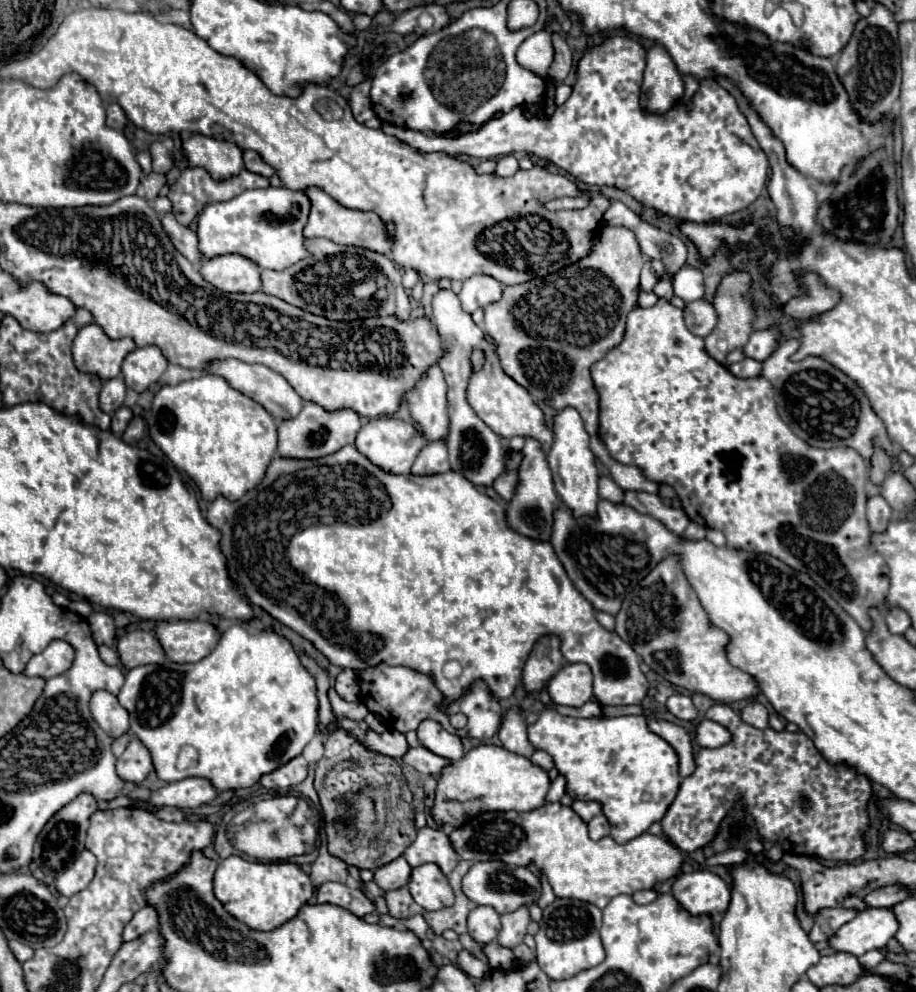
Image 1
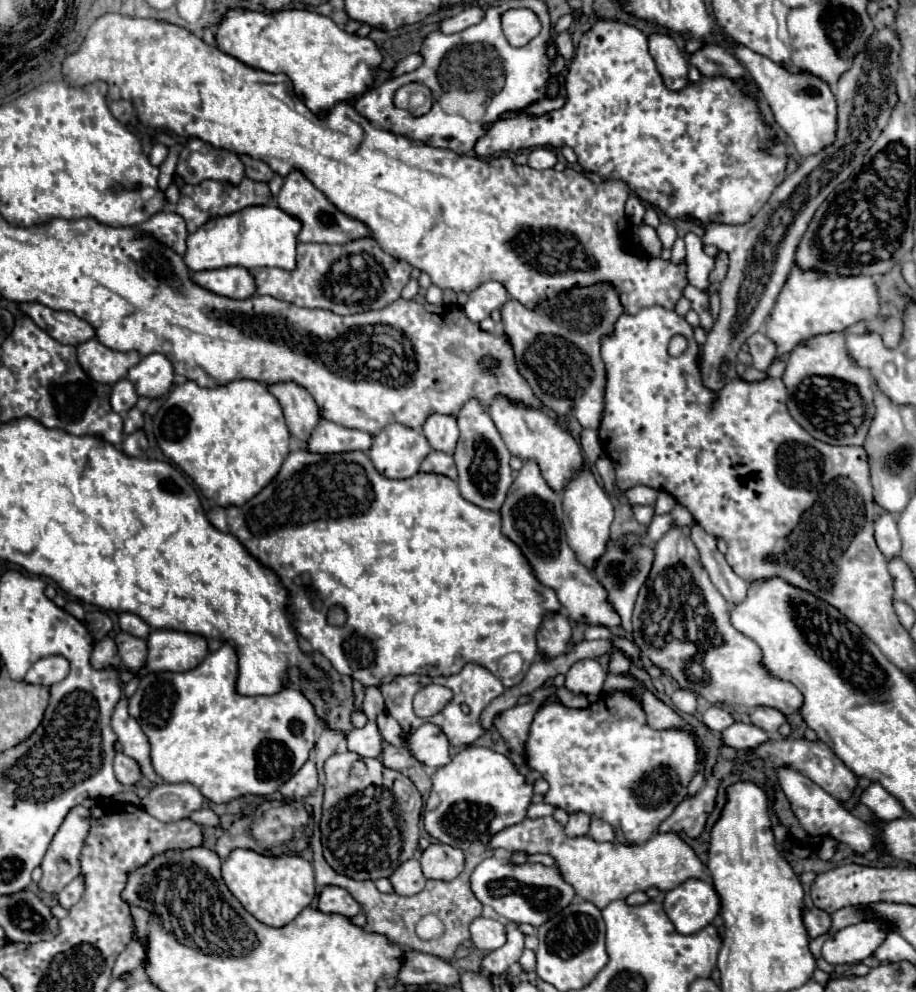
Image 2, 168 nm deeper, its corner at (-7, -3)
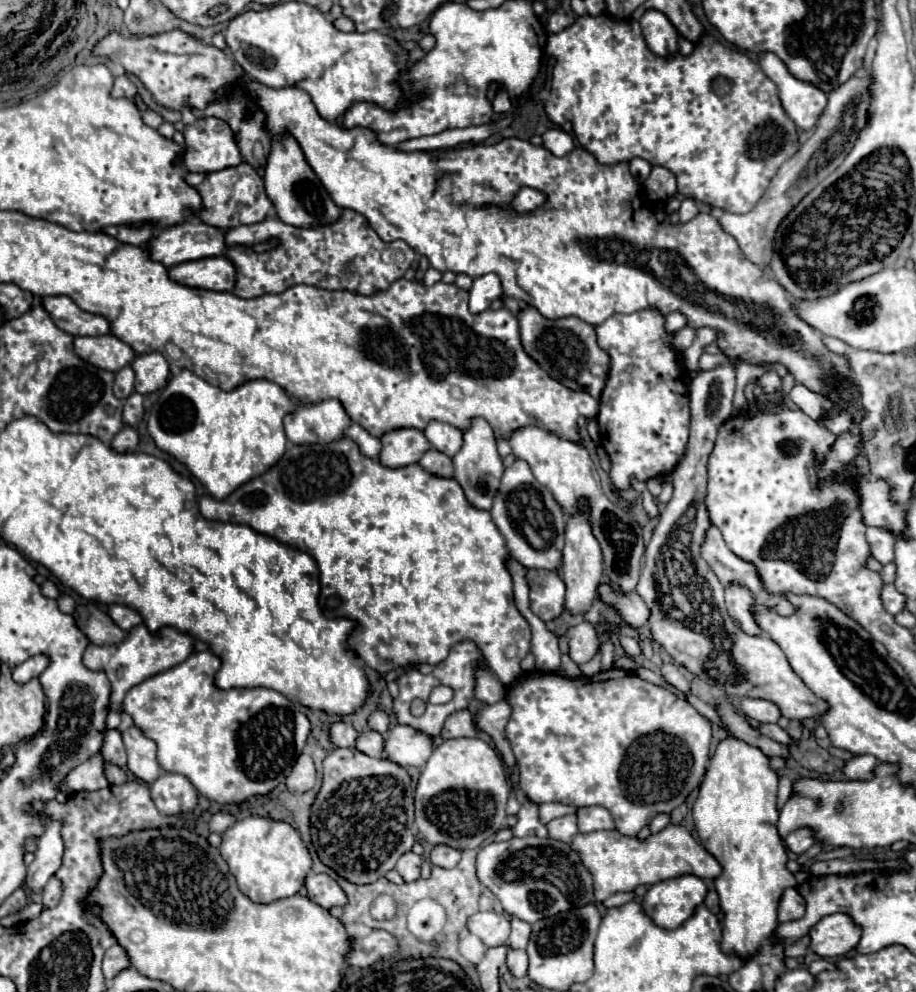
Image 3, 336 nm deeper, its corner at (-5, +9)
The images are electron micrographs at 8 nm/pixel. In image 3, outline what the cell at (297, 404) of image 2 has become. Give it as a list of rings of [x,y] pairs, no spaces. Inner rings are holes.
[[[325,400],[317,406],[297,404],[297,410],[285,418],[285,434],[293,444],[327,444],[343,438],[351,418],[339,400]]]

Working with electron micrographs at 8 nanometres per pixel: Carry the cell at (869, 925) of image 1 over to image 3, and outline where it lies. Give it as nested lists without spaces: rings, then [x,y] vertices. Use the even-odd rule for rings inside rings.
[[[847,914],[821,918],[809,930],[809,950],[821,958],[837,958],[851,952],[861,938],[861,928]]]

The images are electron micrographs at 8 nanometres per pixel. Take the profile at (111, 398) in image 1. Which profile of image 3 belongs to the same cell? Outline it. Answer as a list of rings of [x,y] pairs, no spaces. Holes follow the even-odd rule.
[[[125,366],[123,370],[115,372],[115,396],[117,398],[127,398],[133,392],[133,382],[135,382],[135,372],[131,370],[131,366]]]

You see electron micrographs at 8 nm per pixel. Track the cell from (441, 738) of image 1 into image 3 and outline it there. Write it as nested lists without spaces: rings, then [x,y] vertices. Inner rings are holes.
[[[397,724],[385,736],[385,748],[381,758],[395,762],[403,768],[407,766],[423,768],[423,764],[431,756],[431,750],[433,750],[431,736],[421,734],[411,726]]]

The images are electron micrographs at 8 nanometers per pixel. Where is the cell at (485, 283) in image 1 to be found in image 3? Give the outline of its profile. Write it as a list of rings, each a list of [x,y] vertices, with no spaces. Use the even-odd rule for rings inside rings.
[[[485,274],[473,280],[473,288],[469,290],[469,310],[473,314],[481,314],[491,306],[493,300],[497,300],[503,294],[501,282],[495,274]]]

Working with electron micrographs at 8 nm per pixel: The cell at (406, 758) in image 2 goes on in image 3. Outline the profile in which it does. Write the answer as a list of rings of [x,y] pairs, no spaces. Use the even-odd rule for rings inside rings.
[[[361,732],[357,742],[355,742],[355,748],[367,756],[373,756],[373,758],[379,758],[381,752],[383,752],[383,744],[385,744],[385,738],[379,734],[379,732]]]

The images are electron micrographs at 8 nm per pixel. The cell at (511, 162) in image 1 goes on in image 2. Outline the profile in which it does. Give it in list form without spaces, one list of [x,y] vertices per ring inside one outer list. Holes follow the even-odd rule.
[[[535,148],[535,150],[529,152],[527,166],[543,170],[543,168],[553,168],[555,162],[557,162],[557,154],[553,150],[549,150],[549,148]]]

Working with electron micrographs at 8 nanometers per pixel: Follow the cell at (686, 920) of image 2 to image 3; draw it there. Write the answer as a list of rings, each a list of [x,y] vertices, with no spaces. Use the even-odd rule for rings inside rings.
[[[679,876],[653,884],[641,900],[643,912],[661,928],[681,926],[705,900],[707,886],[697,876]]]

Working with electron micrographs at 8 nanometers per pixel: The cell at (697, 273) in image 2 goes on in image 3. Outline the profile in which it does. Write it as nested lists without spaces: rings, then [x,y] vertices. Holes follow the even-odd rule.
[[[683,198],[681,200],[681,208],[679,208],[679,218],[681,222],[689,222],[693,216],[697,216],[699,210],[697,210],[697,204],[693,198]]]

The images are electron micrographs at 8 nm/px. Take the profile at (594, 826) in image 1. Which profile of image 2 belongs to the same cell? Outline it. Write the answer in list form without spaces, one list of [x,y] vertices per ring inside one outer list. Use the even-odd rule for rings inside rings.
[[[597,818],[591,822],[589,836],[591,836],[591,838],[595,838],[597,842],[613,842],[613,840],[615,840],[613,828],[611,828],[605,820],[597,820]]]

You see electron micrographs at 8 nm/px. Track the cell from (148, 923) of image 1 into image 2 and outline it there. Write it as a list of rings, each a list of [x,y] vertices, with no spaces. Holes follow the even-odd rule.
[[[133,938],[127,948],[117,956],[117,962],[115,962],[115,968],[113,968],[113,976],[125,976],[125,974],[131,974],[133,970],[137,970],[143,962],[145,962],[145,944],[137,938]]]

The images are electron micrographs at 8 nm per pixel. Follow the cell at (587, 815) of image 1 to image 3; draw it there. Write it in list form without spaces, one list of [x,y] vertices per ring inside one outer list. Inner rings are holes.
[[[575,814],[571,816],[561,816],[555,818],[547,824],[547,832],[551,838],[561,840],[561,842],[571,842],[571,838],[577,834],[577,818]]]

